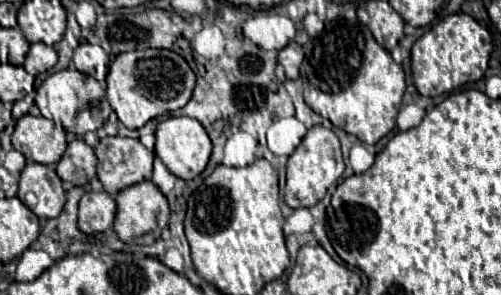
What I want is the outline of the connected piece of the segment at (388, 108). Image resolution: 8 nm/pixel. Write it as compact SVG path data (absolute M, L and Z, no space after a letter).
M339 17L325 23L323 33L313 39L313 47L301 65L301 79L305 103L363 143L375 145L393 131L405 93L405 73L391 59L391 53L377 45L361 21Z

